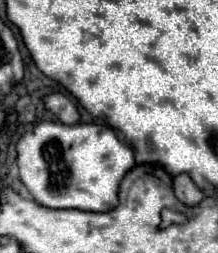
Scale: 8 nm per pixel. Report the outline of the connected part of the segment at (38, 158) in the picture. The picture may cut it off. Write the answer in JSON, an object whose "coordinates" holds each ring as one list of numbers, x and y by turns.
{"coordinates":[[40,122,20,136,16,154,20,180,38,204,86,212,108,212,116,208,118,186,124,174,136,164,134,152,104,124,66,126,62,122]]}

